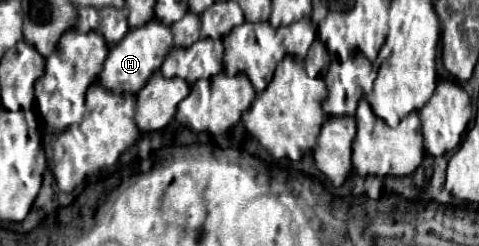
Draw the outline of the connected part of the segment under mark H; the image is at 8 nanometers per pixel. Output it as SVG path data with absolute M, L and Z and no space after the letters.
M151 19L141 27L131 29L117 45L111 47L103 71L99 75L99 83L113 91L113 93L137 93L145 81L161 67L165 55L173 49L173 33L167 25L161 25L161 21Z

